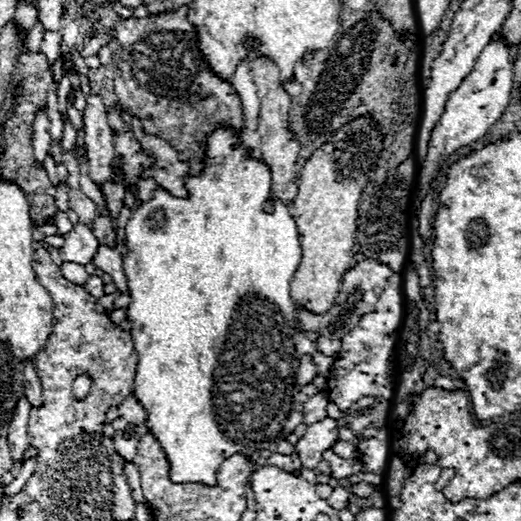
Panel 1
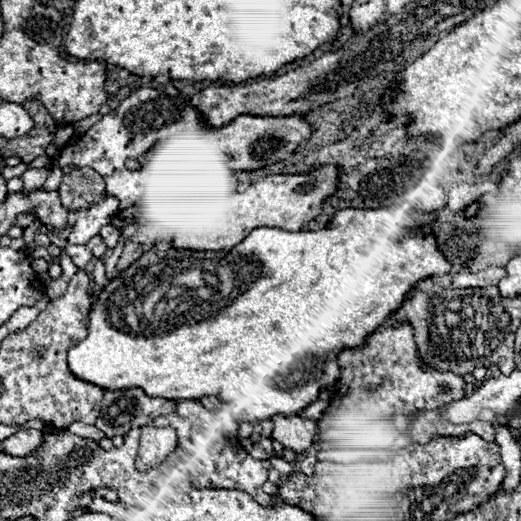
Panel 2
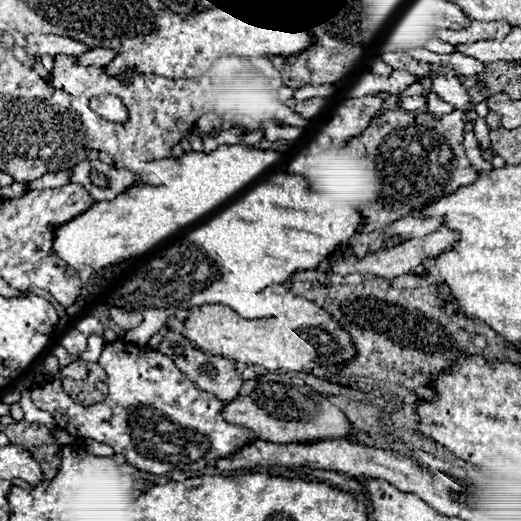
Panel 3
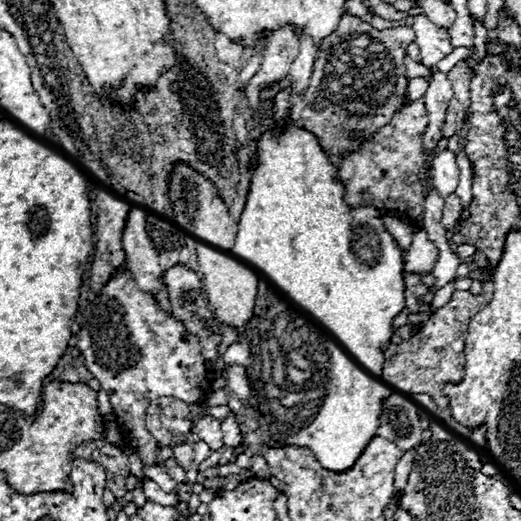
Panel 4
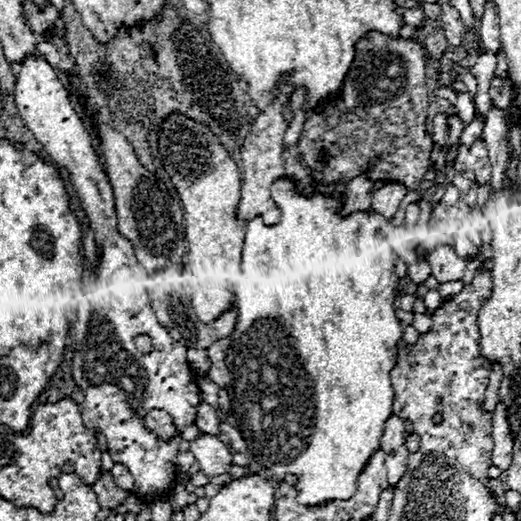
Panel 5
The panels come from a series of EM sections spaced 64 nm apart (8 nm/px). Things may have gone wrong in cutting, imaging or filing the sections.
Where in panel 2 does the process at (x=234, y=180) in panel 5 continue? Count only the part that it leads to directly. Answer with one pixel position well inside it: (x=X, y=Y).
(x=287, y=201)

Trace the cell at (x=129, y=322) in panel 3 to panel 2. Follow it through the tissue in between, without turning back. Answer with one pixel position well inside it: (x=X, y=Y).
(x=130, y=251)

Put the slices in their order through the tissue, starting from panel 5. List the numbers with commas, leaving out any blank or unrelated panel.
5, 1, 3, 4, 2

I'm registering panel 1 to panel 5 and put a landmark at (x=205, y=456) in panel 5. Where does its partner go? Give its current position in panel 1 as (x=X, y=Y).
(x=320, y=444)

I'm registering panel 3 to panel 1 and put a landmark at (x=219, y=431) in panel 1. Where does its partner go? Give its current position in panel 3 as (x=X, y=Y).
(x=96, y=264)

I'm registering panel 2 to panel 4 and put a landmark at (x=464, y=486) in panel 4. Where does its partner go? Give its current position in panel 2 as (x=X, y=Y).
(x=66, y=489)

